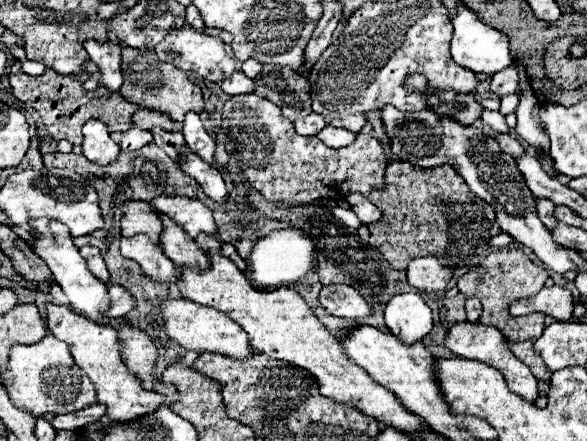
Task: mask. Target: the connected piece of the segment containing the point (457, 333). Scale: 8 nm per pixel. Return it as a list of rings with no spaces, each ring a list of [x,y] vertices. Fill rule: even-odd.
[[[465,320],[465,322],[457,322],[457,324],[453,324],[453,326],[449,328],[447,338],[445,338],[445,346],[447,346],[455,356],[479,360],[479,362],[485,362],[485,364],[497,368],[497,370],[503,374],[507,386],[509,386],[513,392],[517,392],[519,396],[523,396],[523,398],[527,398],[527,400],[537,400],[539,390],[537,390],[537,380],[535,380],[535,376],[531,374],[531,370],[529,370],[523,362],[519,362],[519,358],[515,358],[515,356],[511,354],[511,350],[509,350],[507,344],[505,344],[505,336],[503,336],[497,328],[485,326],[485,324],[479,324],[479,322],[467,322],[467,320]]]

